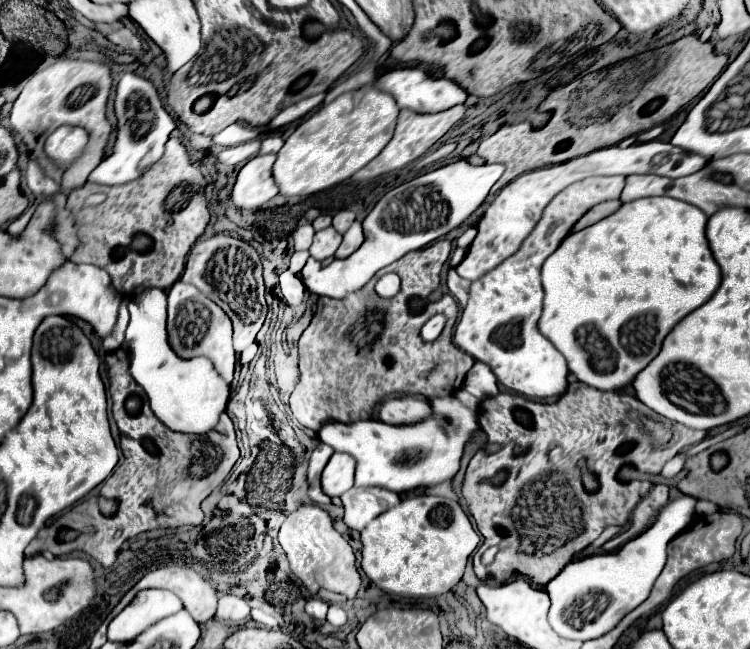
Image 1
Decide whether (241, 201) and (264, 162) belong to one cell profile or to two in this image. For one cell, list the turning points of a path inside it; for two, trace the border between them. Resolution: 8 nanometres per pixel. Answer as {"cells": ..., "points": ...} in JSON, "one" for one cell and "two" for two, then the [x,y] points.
{"cells":"one","points":[[246,182]]}

